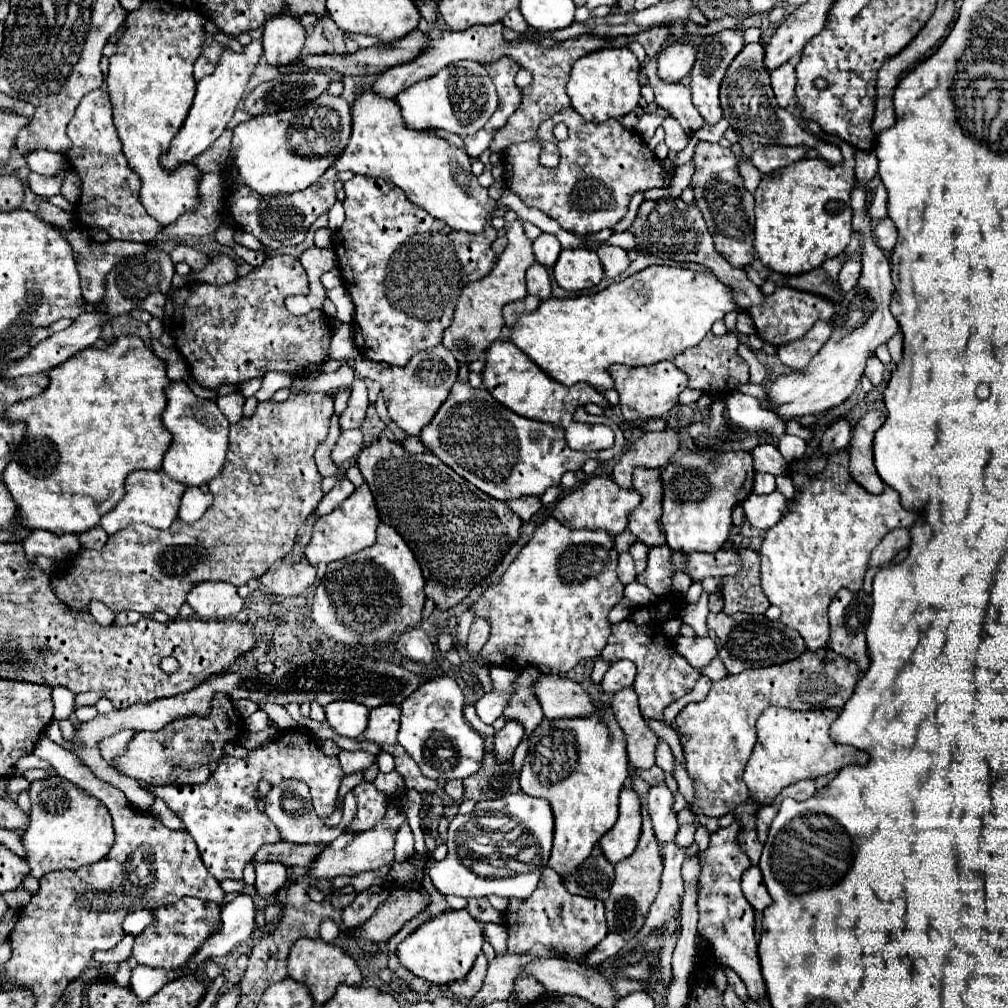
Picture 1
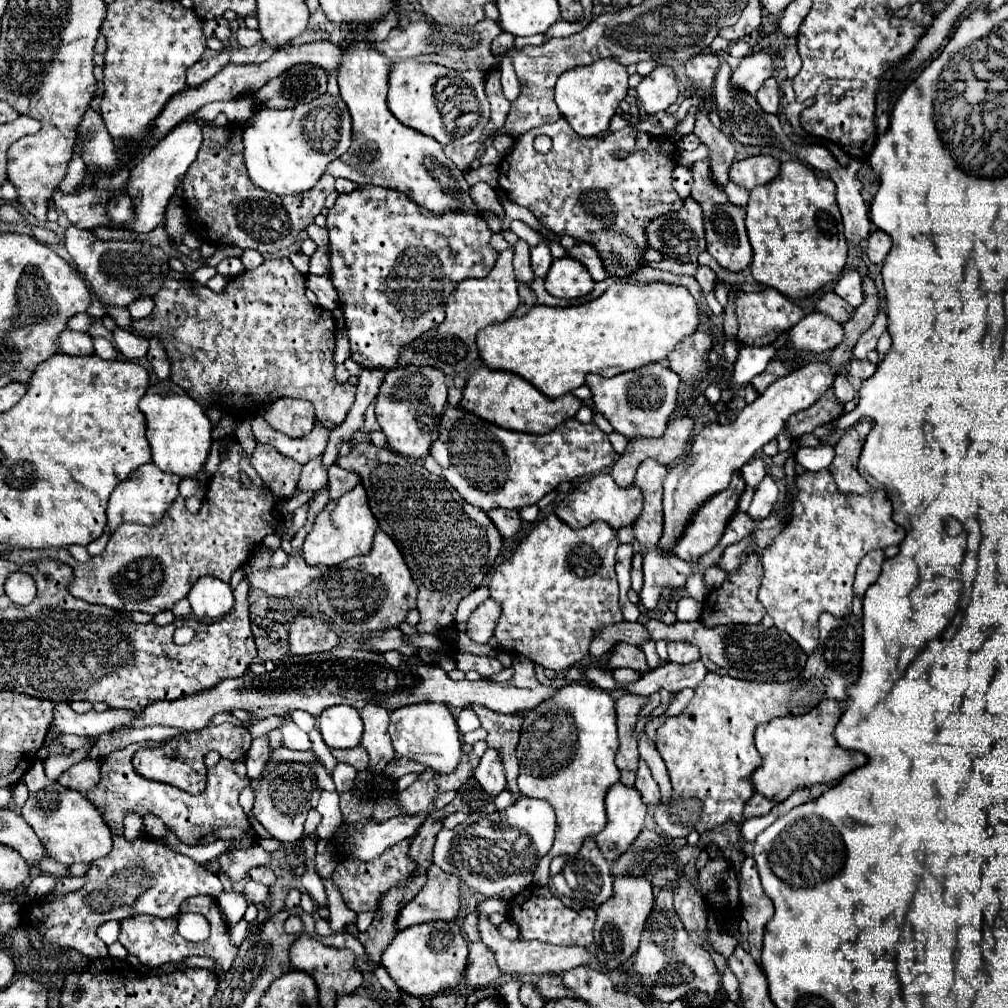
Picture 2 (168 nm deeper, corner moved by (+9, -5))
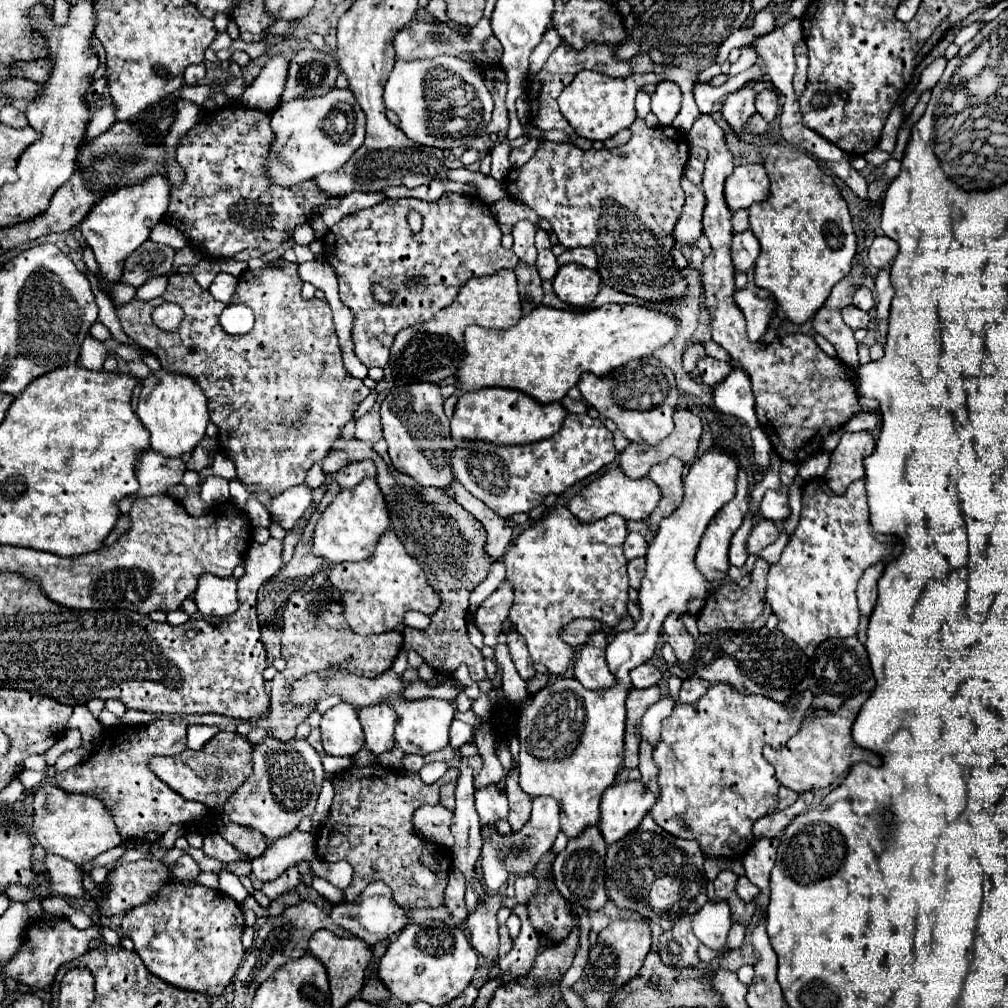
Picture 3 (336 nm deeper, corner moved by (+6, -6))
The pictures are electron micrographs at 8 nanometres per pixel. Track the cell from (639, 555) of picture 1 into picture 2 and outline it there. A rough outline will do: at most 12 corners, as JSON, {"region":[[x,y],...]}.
{"region":[[642,555],[632,561],[632,589],[642,589]]}

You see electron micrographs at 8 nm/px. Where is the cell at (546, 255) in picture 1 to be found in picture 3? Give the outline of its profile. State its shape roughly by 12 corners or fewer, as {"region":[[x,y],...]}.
{"region":[[541,250],[535,266],[541,280],[551,280],[559,270],[555,254]]}

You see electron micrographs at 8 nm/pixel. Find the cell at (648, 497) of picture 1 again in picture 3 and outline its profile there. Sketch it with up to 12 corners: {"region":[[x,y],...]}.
{"region":[[667,458],[647,474],[661,500],[647,520],[651,534],[683,498],[683,462]]}

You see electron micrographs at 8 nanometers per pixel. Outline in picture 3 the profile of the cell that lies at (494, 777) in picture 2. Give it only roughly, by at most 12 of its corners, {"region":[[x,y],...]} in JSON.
{"region":[[499,784],[475,790],[481,826],[507,818],[509,804]]}

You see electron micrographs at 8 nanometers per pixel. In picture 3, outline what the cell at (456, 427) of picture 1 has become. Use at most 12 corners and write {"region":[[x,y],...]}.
{"region":[[567,414],[539,442],[461,440],[455,478],[495,514],[547,494],[613,462],[599,418]]}

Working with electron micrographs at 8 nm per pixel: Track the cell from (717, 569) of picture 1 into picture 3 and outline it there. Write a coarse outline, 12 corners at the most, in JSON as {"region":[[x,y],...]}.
{"region":[[755,524],[749,536],[747,554],[757,556],[779,538],[775,524]]}

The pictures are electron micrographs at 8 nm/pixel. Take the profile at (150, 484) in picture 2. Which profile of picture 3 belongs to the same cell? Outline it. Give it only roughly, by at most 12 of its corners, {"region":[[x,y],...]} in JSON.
{"region":[[147,448],[135,466],[135,498],[165,496],[185,462]]}

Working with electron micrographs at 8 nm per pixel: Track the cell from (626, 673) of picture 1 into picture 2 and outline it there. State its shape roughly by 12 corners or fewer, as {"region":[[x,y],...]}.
{"region":[[616,669],[614,679],[618,683],[632,683],[642,677],[634,669]]}

